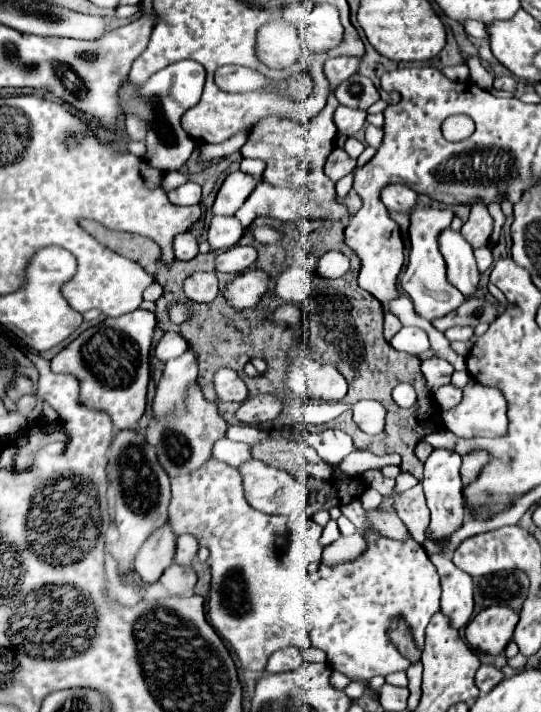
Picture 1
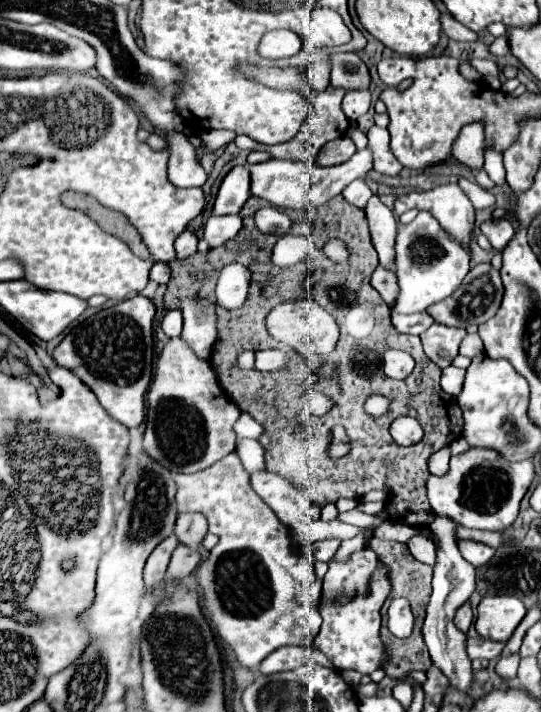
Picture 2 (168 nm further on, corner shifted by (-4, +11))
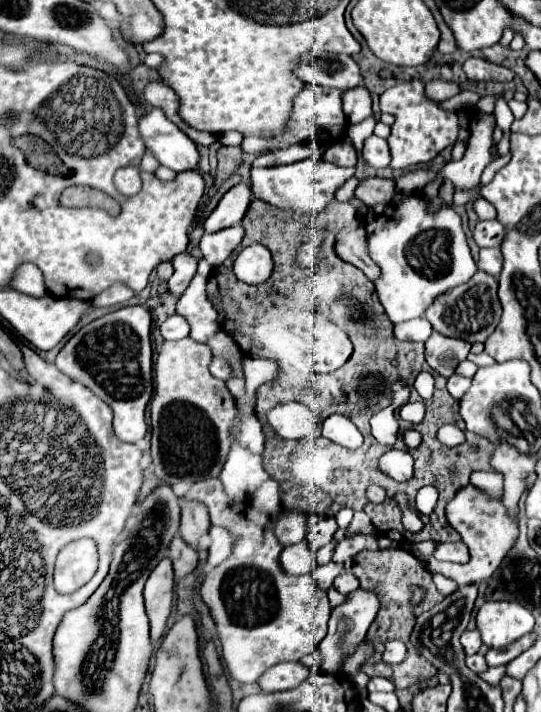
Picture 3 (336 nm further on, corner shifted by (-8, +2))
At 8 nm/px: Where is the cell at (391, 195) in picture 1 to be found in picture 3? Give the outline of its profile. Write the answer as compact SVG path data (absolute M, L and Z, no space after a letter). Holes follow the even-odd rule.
M371 135L367 137L367 141L363 141L363 151L361 151L363 159L373 165L375 169L379 167L387 167L391 157L389 157L389 149L387 149L387 141L377 137L377 135Z

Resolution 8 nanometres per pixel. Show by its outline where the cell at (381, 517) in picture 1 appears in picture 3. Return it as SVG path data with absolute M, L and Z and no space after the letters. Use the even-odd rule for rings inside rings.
M433 575L433 581L435 581L435 585L437 585L437 589L439 589L439 593L441 595L451 595L451 591L455 591L457 589L457 585L455 585L455 581L451 581L451 579L447 579L447 577L443 577L443 575Z

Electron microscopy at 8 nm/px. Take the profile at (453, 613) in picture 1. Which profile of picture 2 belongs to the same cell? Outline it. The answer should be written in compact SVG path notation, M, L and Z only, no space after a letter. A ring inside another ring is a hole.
M467 600L461 608L457 608L457 612L455 612L455 626L461 630L461 632L467 632L469 630L469 626L471 626L471 622L473 622L473 612L471 612L471 602Z

